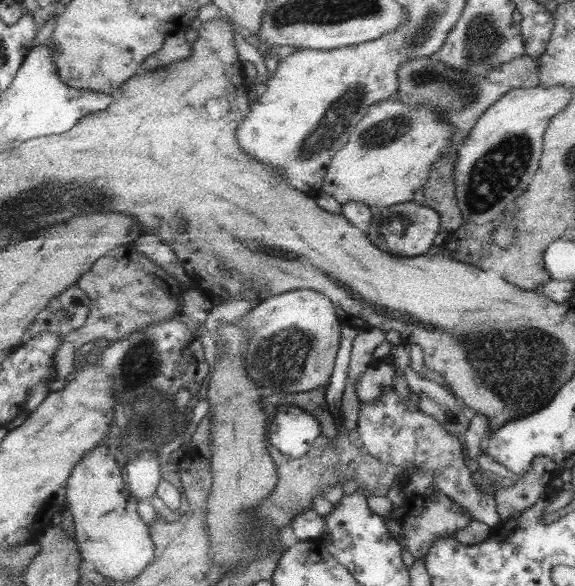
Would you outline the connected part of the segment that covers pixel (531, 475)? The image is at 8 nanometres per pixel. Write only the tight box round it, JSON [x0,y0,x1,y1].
[493,457,559,521]

